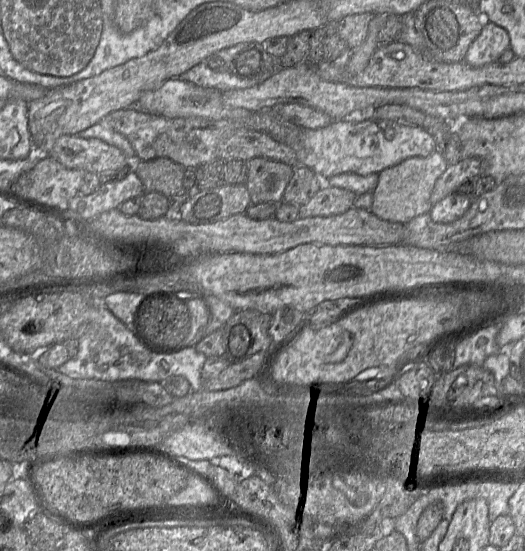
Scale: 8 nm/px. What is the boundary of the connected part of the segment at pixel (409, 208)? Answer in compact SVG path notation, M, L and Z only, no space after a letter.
M434 151L427 157L412 157L401 163L384 169L378 174L378 183L373 191L373 203L371 212L382 220L406 224L413 218L428 213L430 206L430 197L437 179L445 172L448 163L441 153Z

